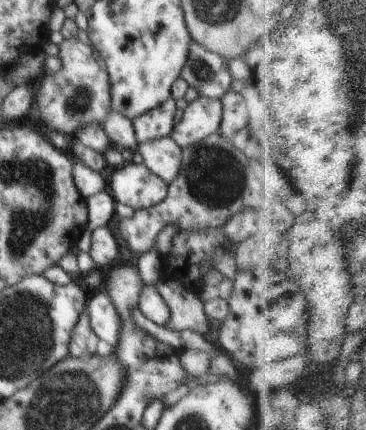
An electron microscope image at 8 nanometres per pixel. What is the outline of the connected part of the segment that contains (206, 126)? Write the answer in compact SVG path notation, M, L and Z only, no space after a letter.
M196 98L188 103L182 119L174 126L172 140L180 148L188 148L218 133L222 122L222 111L220 98Z

